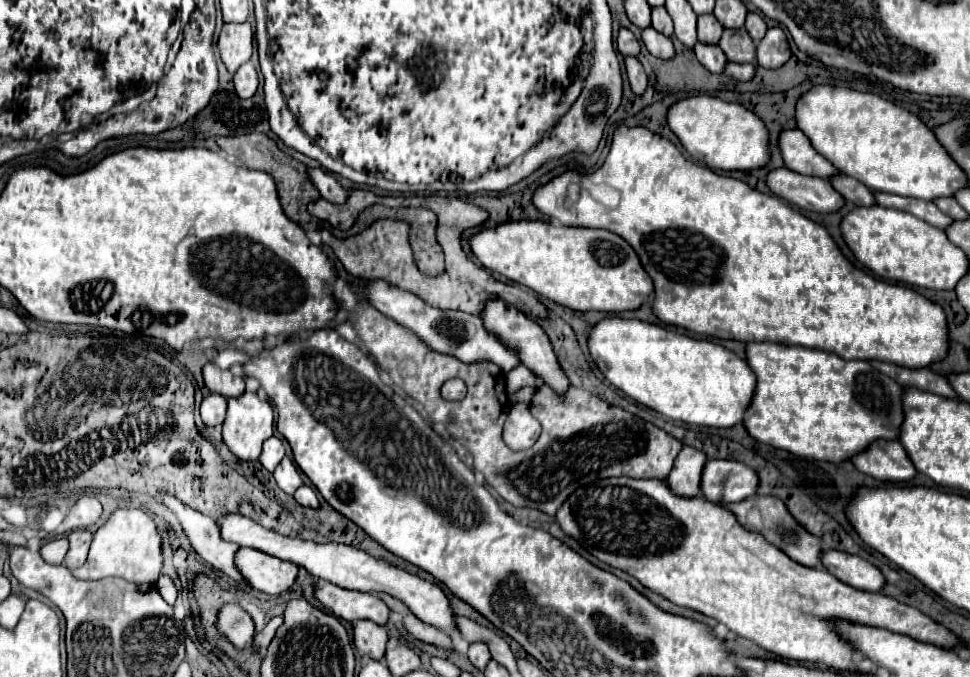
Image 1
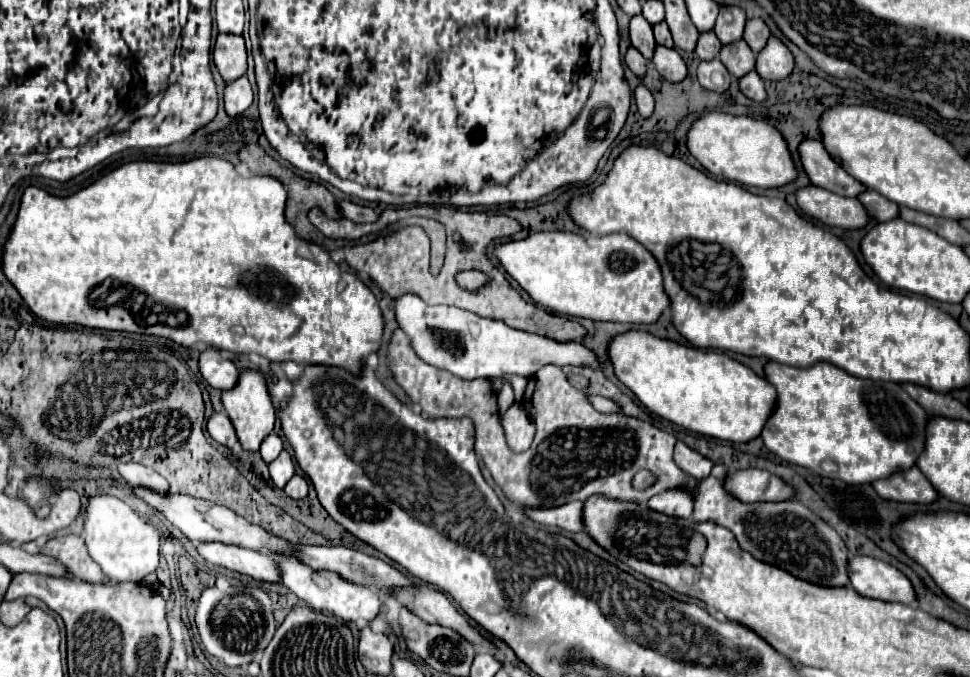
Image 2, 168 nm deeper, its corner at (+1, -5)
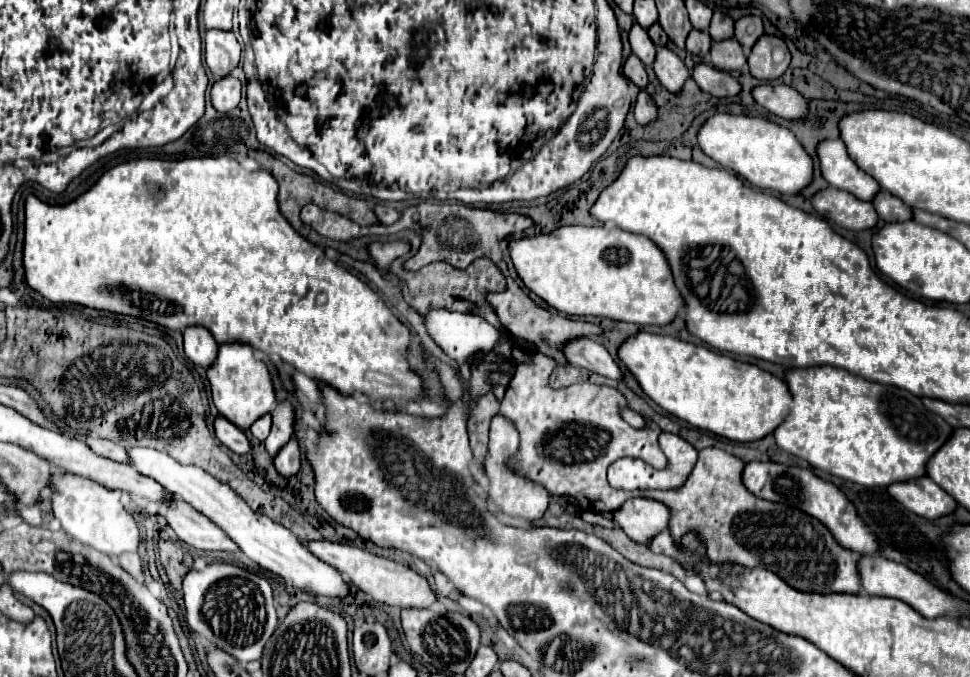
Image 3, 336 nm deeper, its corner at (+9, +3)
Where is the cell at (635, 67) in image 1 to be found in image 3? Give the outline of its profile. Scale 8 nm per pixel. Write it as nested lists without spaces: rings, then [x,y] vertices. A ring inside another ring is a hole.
[[[642,90],[638,94],[636,106],[634,106],[634,116],[636,116],[636,122],[640,126],[646,126],[646,124],[658,120],[658,106],[656,106],[656,102],[652,100],[652,96],[646,90]]]

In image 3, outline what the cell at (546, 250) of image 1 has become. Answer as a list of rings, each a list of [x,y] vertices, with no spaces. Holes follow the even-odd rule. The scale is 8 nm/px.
[[[560,226],[550,234],[520,238],[510,242],[510,258],[522,282],[548,306],[570,316],[602,316],[632,324],[670,324],[684,306],[682,294],[674,286],[670,264],[662,250],[646,236],[626,232],[616,226]]]

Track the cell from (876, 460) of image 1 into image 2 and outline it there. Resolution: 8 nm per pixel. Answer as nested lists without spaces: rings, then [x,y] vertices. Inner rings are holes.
[[[910,466],[910,470],[898,470],[898,474],[890,474],[890,478],[878,480],[872,486],[882,498],[896,502],[924,504],[936,500],[938,496],[938,492],[916,466]]]

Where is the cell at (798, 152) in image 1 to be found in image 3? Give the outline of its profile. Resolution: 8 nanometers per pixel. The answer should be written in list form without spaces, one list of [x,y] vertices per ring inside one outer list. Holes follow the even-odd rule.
[[[826,140],[818,146],[818,158],[822,166],[822,176],[826,182],[838,190],[854,194],[858,200],[868,200],[878,194],[878,182],[858,168],[856,162],[848,156],[848,150],[842,140]]]

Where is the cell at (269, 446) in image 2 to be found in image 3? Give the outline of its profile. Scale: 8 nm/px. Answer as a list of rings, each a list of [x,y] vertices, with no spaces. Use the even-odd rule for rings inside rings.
[[[264,414],[262,418],[258,418],[258,422],[254,422],[254,426],[250,426],[250,432],[254,438],[258,438],[260,442],[266,440],[268,432],[270,432],[270,414]]]

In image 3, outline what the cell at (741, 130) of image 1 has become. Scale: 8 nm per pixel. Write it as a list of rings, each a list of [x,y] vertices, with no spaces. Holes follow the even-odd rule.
[[[716,114],[712,116],[698,132],[698,142],[704,154],[722,164],[728,170],[734,170],[744,180],[760,190],[774,190],[780,194],[798,194],[814,178],[812,156],[800,146],[794,134],[764,118],[752,116],[734,116],[734,114]]]

